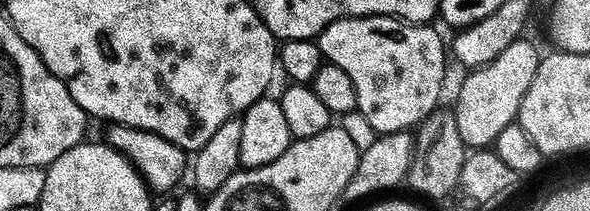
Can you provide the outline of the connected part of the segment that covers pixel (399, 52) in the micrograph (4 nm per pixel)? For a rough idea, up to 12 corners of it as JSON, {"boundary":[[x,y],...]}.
{"boundary":[[336,21],[316,42],[329,65],[374,80],[368,122],[413,131],[448,78],[435,25]]}

